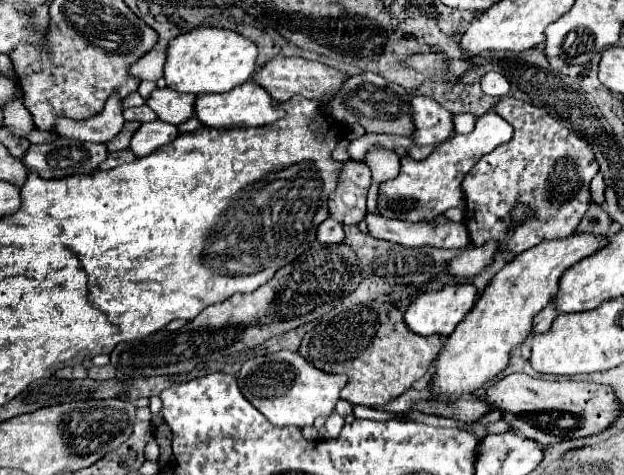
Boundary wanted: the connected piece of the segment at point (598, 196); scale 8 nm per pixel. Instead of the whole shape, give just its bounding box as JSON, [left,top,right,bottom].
[590,172,605,205]

